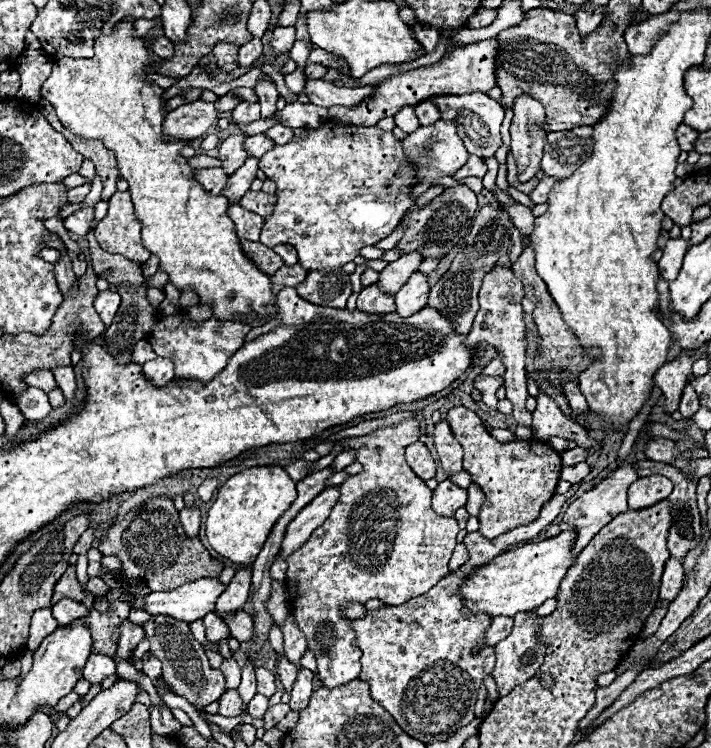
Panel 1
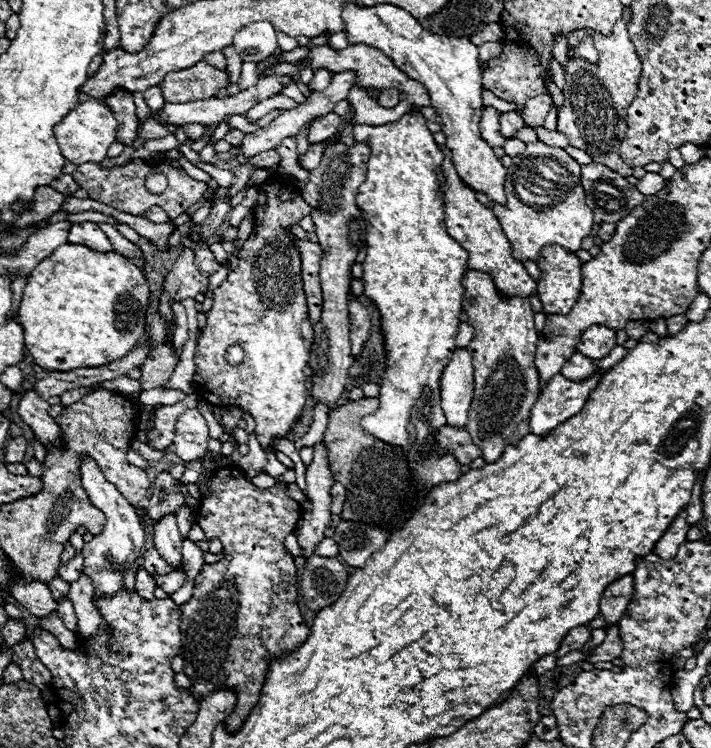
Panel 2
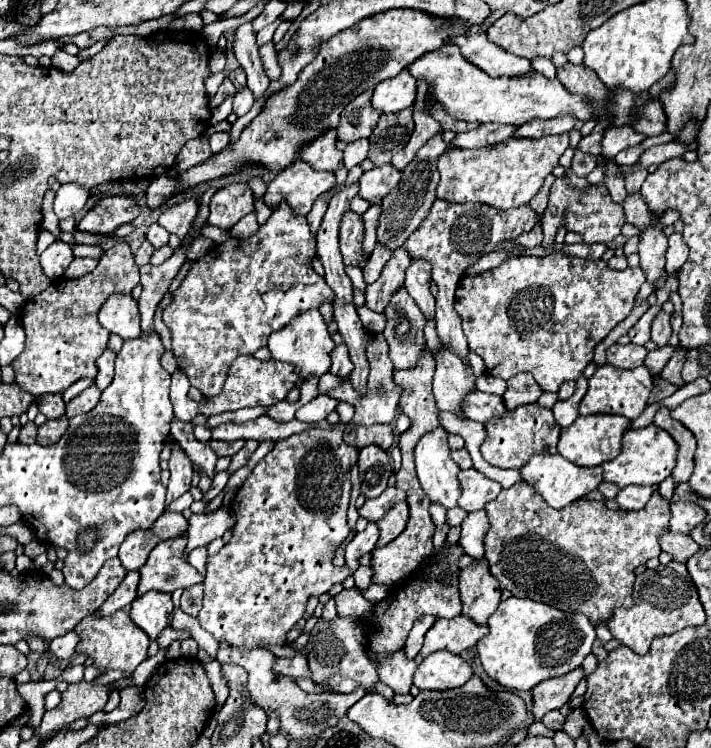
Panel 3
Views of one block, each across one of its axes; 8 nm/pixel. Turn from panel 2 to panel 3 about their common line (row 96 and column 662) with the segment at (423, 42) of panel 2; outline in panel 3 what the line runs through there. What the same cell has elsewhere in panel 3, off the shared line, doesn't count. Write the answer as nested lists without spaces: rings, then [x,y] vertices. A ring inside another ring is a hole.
[[[654,424],[640,430],[626,432],[622,440],[620,456],[616,456],[612,462],[602,464],[604,480],[614,482],[620,488],[626,488],[630,484],[638,484],[638,486],[660,484],[664,478],[670,476],[674,466],[676,466],[676,442],[672,440],[672,436],[668,436],[668,432],[656,428]]]

